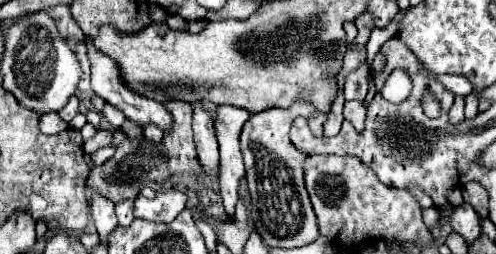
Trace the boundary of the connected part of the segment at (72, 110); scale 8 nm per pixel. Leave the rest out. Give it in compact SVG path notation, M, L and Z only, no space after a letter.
M72 96L72 98L68 100L68 104L66 104L58 114L60 114L60 118L62 118L64 122L70 122L70 120L78 114L78 98Z

